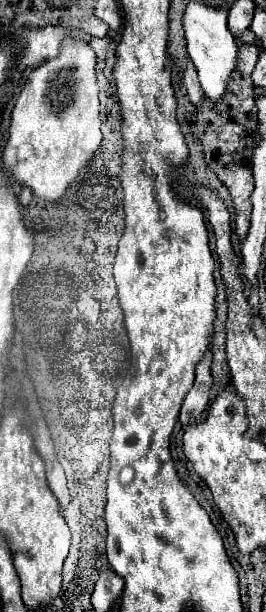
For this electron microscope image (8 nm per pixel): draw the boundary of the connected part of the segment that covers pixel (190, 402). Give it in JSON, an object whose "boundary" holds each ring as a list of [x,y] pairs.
{"boundary":[[[208,350],[204,354],[204,360],[196,366],[196,382],[192,386],[192,390],[188,392],[182,410],[180,410],[180,424],[188,426],[194,424],[196,418],[206,410],[208,400],[210,400],[210,388],[212,388],[212,372],[210,372],[210,364],[212,364],[212,352]]]}

